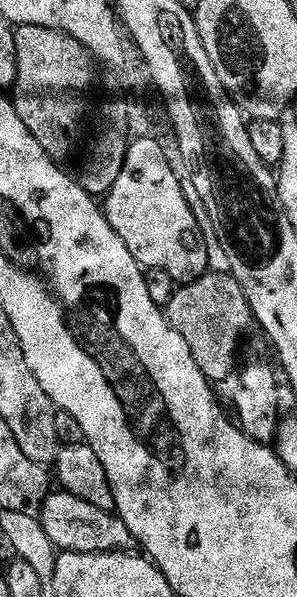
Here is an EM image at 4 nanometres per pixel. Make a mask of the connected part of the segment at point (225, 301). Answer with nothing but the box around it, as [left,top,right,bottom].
[164,271,255,382]

